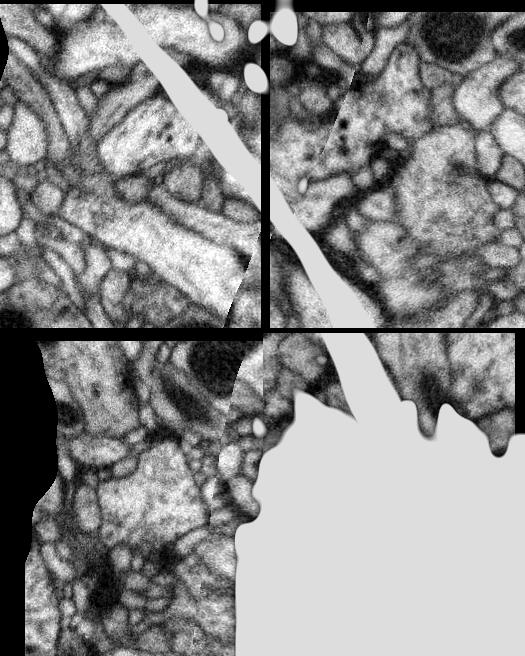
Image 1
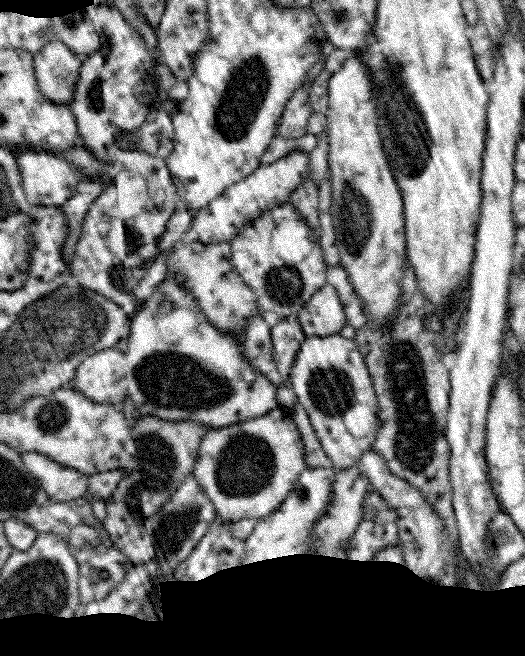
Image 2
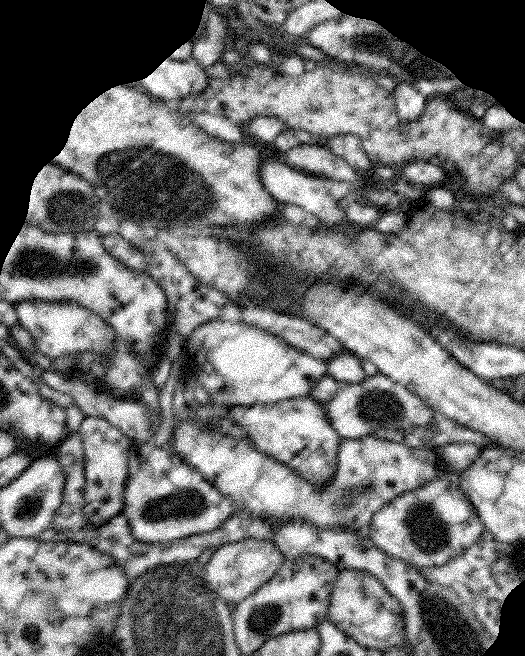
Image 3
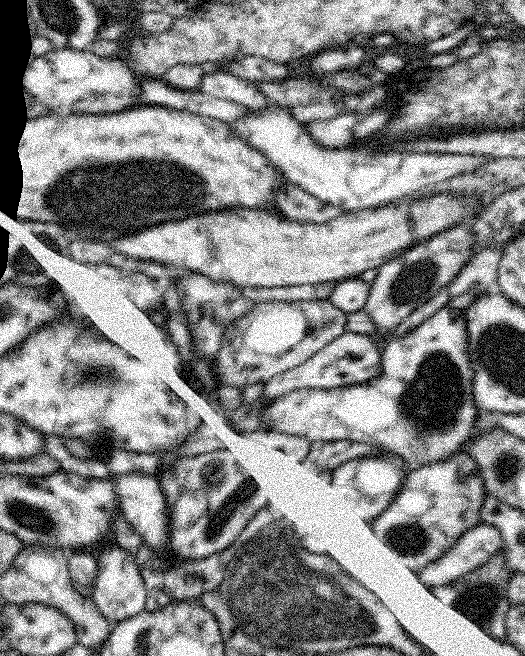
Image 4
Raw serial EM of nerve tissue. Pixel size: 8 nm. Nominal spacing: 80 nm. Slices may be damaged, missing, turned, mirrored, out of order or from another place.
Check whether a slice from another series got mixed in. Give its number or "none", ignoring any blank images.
1

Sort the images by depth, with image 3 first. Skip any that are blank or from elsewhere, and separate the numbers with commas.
3, 4, 2

